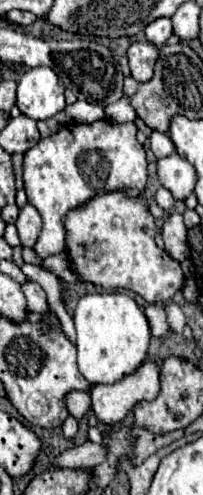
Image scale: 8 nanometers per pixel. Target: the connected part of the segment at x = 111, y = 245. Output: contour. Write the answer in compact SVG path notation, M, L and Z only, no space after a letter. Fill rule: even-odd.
M118 189L118 191L94 195L84 205L68 211L64 251L70 269L78 275L80 281L100 285L104 289L130 289L152 305L172 299L178 291L184 289L186 283L180 263L174 261L164 249L160 249L154 237L156 237L156 223L148 211L148 205L142 201L142 197L130 197L124 189Z

